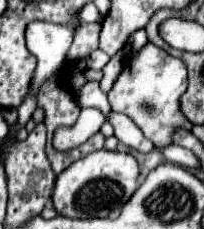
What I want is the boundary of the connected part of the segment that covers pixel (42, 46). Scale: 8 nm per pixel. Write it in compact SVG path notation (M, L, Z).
M33 21L27 27L27 47L37 57L37 69L33 73L33 81L29 85L29 93L21 107L17 107L19 113L19 127L25 127L27 119L37 109L37 93L41 85L63 65L65 53L69 51L69 45L73 43L73 25L55 25L55 23L41 23Z

